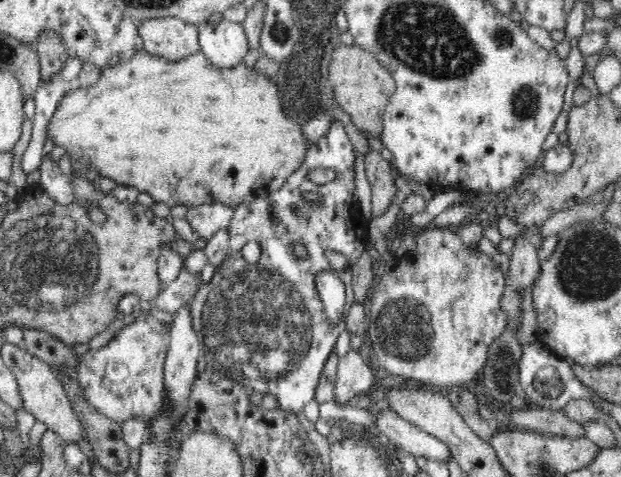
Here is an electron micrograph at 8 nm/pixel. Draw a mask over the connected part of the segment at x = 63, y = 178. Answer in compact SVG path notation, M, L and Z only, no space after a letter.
M49 154L38 168L41 173L41 185L48 195L64 205L70 205L75 201L75 193L70 186L70 177L67 172L64 172L65 165L53 162Z

